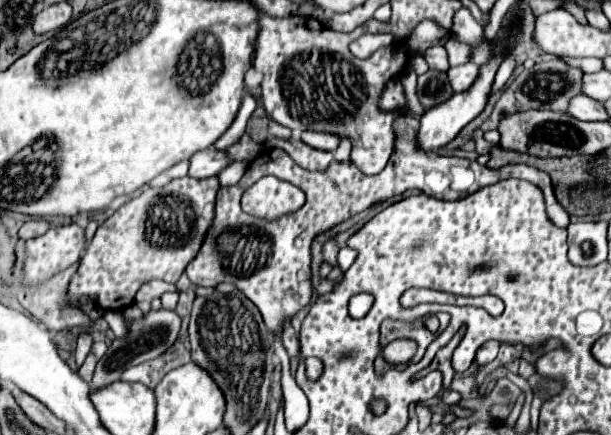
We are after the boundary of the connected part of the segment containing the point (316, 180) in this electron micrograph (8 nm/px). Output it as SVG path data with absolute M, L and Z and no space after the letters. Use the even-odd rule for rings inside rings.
M408 113L400 115L398 121L394 121L396 131L396 147L394 153L386 165L386 169L374 177L366 177L354 163L336 163L332 161L328 169L324 171L306 171L300 165L296 165L290 155L284 149L264 149L258 157L254 157L248 163L248 171L242 175L242 181L238 185L220 187L216 197L216 215L212 219L212 225L208 229L208 235L194 257L190 265L186 267L188 279L198 287L216 287L218 283L232 283L240 293L244 293L262 313L264 323L270 331L280 333L282 321L292 319L304 305L310 303L312 297L312 283L310 283L310 243L312 239L332 229L334 225L342 223L344 219L352 217L354 213L360 213L368 209L372 203L386 201L388 197L394 197L398 193L404 193L406 189L418 189L430 197L438 199L462 199L476 189L482 189L486 185L492 185L496 181L514 177L534 183L542 189L546 199L546 215L554 225L568 227L570 217L562 209L562 205L556 201L552 183L548 173L538 171L530 165L506 165L498 171L478 165L476 161L466 161L458 157L442 157L434 151L426 153L424 149L418 149L418 125L420 121ZM452 167L466 167L476 175L474 185L470 185L466 191L454 191L450 189L448 171ZM264 175L276 175L282 181L294 183L306 193L306 205L300 207L294 213L276 217L274 221L262 221L262 217L250 217L240 209L240 197L242 193L260 177ZM430 175L436 177L430 177ZM444 179L444 183L442 183Z

